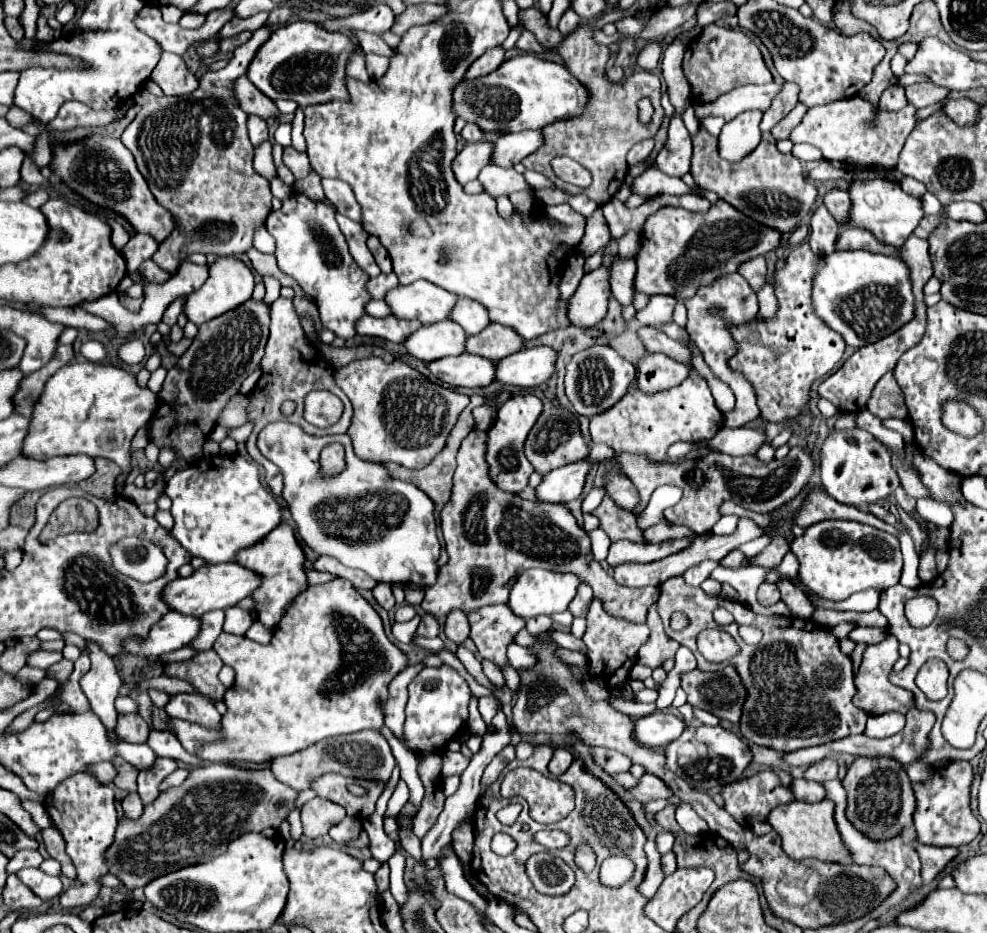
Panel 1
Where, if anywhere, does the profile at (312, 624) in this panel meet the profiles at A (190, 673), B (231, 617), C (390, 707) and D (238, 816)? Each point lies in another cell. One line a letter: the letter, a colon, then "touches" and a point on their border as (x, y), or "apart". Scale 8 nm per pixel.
A: touches (218, 654)
B: touches (233, 634)
C: touches (387, 696)
D: touches (216, 762)

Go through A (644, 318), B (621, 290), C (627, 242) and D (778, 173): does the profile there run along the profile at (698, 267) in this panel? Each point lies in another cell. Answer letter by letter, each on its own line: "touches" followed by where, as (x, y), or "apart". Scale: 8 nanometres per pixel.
A: touches (665, 294)
B: touches (635, 274)
C: touches (638, 245)
D: touches (749, 216)

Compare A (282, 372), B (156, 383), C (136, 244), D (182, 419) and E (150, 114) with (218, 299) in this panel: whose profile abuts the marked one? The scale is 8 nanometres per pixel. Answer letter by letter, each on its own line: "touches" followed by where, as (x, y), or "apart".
A: apart
B: apart
C: apart
D: touches (225, 312)
E: touches (225, 256)

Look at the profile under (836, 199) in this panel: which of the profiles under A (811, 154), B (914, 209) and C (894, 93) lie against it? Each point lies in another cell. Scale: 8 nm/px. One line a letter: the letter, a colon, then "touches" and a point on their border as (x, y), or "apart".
A: apart
B: touches (849, 207)
C: apart

